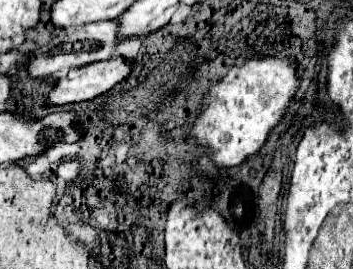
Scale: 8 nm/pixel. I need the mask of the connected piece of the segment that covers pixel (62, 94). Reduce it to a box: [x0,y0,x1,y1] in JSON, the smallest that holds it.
[45,57,131,105]

